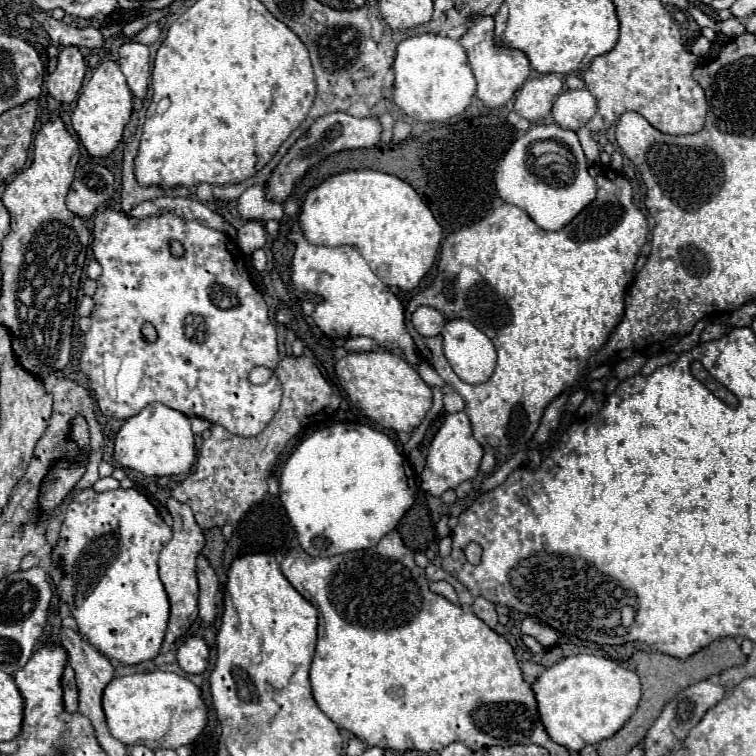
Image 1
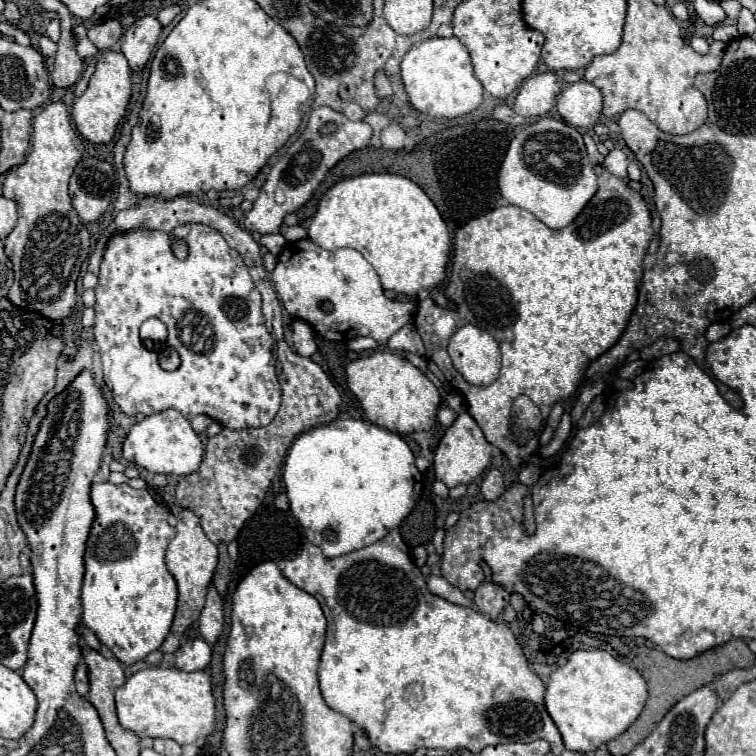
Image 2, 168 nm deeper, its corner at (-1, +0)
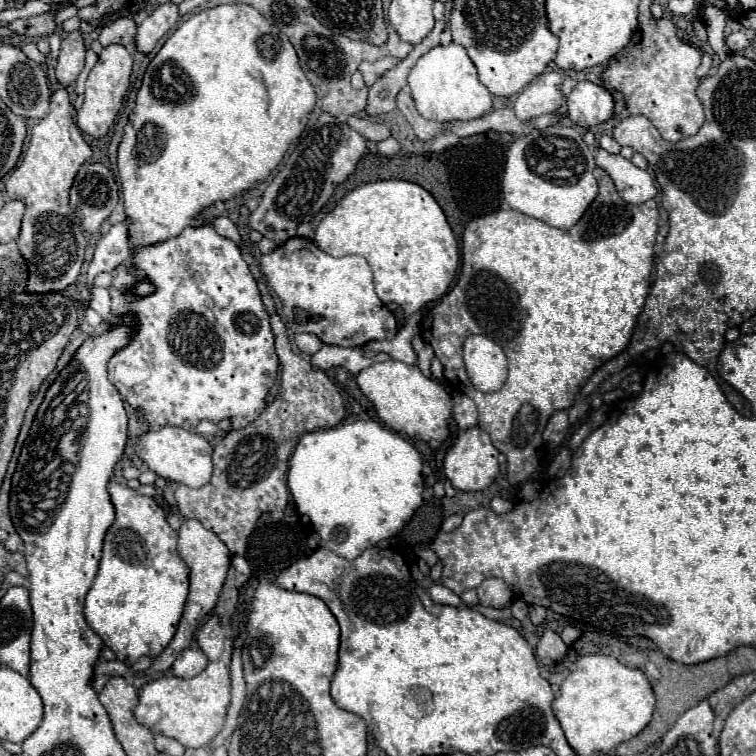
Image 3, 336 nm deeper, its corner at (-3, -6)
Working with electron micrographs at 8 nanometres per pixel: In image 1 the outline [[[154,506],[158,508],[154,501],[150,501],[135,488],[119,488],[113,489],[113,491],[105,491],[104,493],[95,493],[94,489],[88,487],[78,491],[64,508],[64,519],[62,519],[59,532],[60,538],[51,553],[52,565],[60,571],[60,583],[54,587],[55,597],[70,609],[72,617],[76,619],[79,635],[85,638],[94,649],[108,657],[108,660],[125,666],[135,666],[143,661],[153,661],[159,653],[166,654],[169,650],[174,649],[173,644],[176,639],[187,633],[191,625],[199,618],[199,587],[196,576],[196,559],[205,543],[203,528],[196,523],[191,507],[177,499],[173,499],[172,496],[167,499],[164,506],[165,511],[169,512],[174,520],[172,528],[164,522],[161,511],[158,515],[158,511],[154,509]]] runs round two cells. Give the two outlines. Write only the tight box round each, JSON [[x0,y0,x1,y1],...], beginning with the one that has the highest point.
[[51,487,172,666],[158,496,205,654]]

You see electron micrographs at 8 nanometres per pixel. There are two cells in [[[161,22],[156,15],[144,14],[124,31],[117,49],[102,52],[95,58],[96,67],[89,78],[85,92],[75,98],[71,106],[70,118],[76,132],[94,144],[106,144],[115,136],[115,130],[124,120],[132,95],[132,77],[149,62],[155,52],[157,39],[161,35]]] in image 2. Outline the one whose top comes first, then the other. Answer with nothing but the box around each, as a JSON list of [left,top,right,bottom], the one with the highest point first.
[[118,14,161,74],[70,48,134,144]]

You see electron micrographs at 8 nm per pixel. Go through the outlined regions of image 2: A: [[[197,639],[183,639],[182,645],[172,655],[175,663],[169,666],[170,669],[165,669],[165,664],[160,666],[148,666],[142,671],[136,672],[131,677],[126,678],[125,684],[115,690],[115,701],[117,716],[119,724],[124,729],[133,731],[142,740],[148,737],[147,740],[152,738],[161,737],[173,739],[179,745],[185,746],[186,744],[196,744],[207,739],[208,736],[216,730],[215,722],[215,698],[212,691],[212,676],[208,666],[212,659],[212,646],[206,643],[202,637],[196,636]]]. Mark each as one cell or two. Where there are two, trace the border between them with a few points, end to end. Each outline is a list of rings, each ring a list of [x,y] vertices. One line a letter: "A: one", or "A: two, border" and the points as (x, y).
A: two, border (172, 666), (185, 671), (207, 668)

